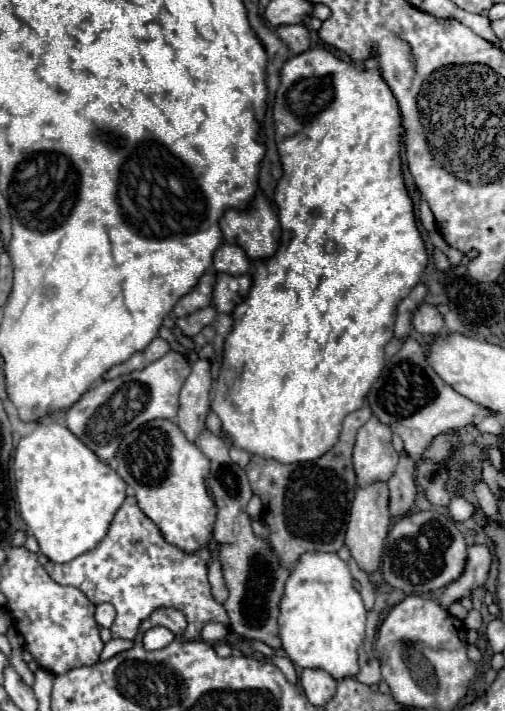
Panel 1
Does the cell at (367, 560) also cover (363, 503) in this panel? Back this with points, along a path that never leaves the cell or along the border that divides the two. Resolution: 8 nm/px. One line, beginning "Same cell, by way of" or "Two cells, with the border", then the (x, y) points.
Same cell, by way of (364, 532)

